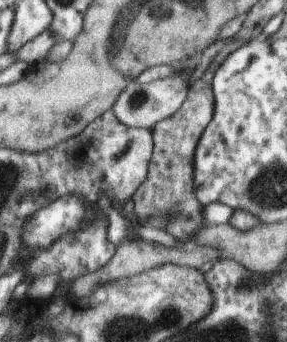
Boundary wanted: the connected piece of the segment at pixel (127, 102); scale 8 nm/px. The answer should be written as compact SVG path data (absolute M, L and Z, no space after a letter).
M203 50L199 54L196 54L195 58L185 59L185 75L145 84L134 78L132 82L127 83L118 96L118 100L112 106L111 112L115 115L115 118L125 126L153 129L156 124L160 124L163 120L174 116L182 108L182 105L186 102L186 98L189 96L187 78L199 64L199 58L202 53Z

